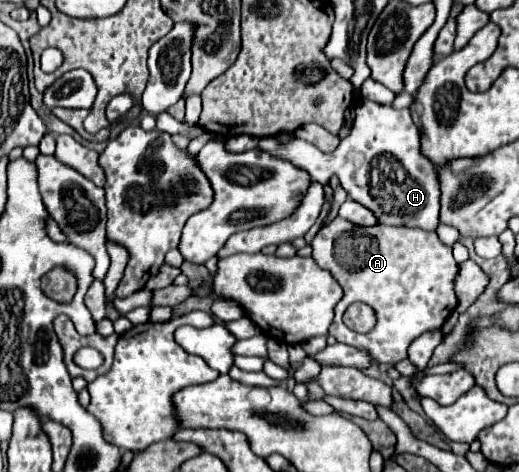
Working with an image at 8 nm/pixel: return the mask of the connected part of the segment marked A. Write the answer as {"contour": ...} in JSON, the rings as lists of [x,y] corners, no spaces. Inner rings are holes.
{"contour":[[[335,217],[321,227],[311,247],[315,263],[327,269],[345,293],[335,305],[335,319],[329,327],[329,335],[339,343],[367,351],[377,363],[395,365],[407,359],[409,345],[419,335],[443,327],[457,305],[453,277],[459,267],[451,255],[451,247],[441,243],[435,231],[379,223],[373,227],[359,227]],[[355,301],[367,303],[375,311],[377,323],[369,333],[355,333],[343,323],[343,313]]]}

